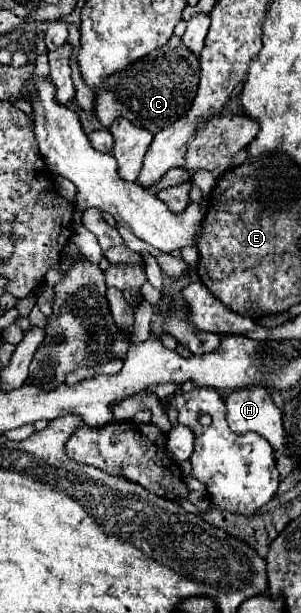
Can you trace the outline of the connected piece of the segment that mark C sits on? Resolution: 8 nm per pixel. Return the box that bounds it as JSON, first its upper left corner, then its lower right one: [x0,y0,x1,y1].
[94,50,200,134]

